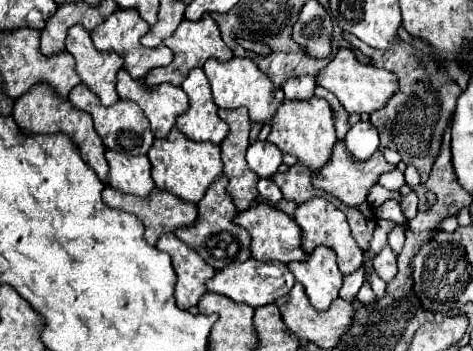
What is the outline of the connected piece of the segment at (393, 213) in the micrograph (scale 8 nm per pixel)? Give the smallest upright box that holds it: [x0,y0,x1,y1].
[377,199,407,225]

